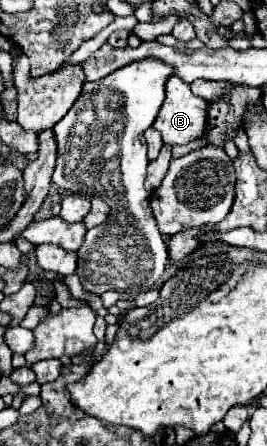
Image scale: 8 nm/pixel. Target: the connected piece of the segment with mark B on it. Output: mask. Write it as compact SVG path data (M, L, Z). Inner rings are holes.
M174 76L166 82L166 102L162 104L162 110L158 112L154 128L160 132L164 144L168 146L188 144L206 134L206 114L208 114L208 102L194 96L190 86L182 82L178 76Z

